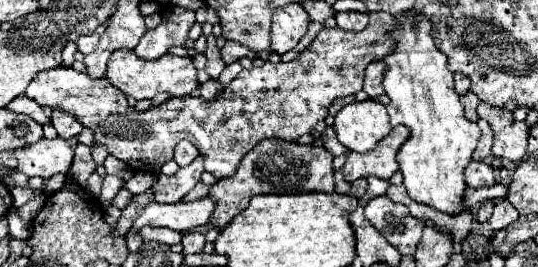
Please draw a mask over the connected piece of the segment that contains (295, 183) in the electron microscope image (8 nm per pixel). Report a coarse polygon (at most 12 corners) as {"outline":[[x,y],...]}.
{"outline":[[264,139],[210,185],[224,229],[254,195],[334,191],[332,155]]}

